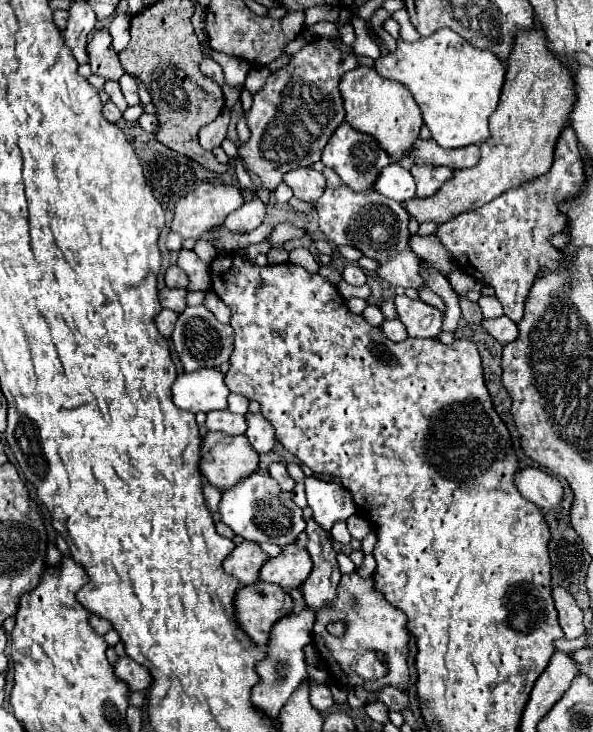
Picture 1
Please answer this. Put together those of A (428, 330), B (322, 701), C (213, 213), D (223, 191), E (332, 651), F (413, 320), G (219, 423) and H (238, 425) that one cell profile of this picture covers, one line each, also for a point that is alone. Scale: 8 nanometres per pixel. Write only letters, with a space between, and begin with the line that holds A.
A F
B
C D
E
G H

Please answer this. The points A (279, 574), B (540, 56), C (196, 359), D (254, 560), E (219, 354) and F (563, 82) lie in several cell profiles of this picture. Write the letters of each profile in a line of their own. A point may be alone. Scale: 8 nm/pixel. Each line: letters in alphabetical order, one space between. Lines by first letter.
A
B F
C E
D

